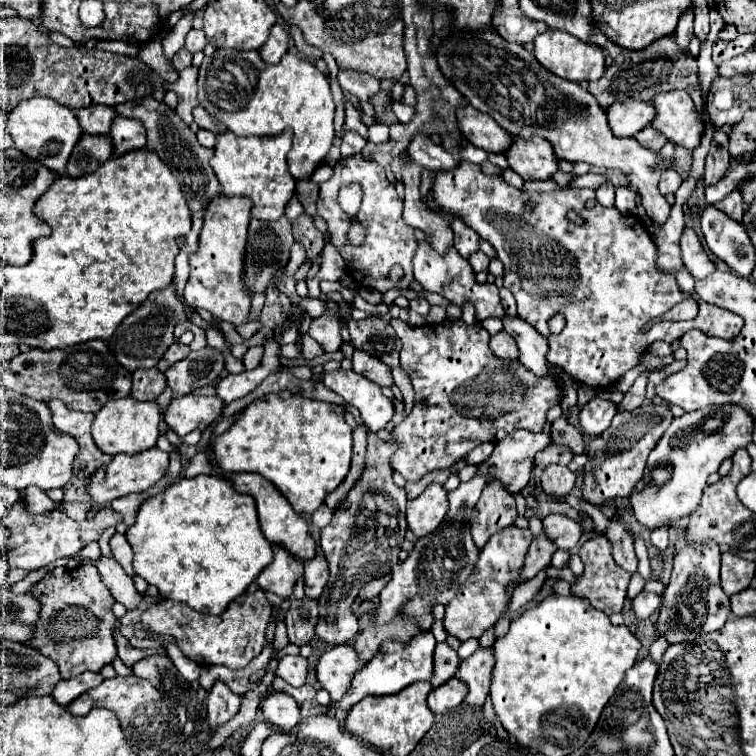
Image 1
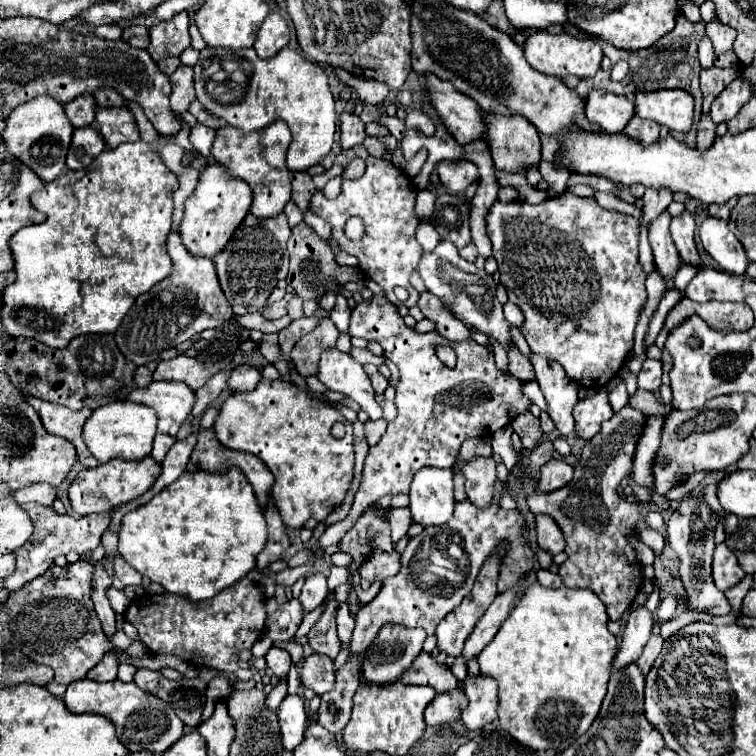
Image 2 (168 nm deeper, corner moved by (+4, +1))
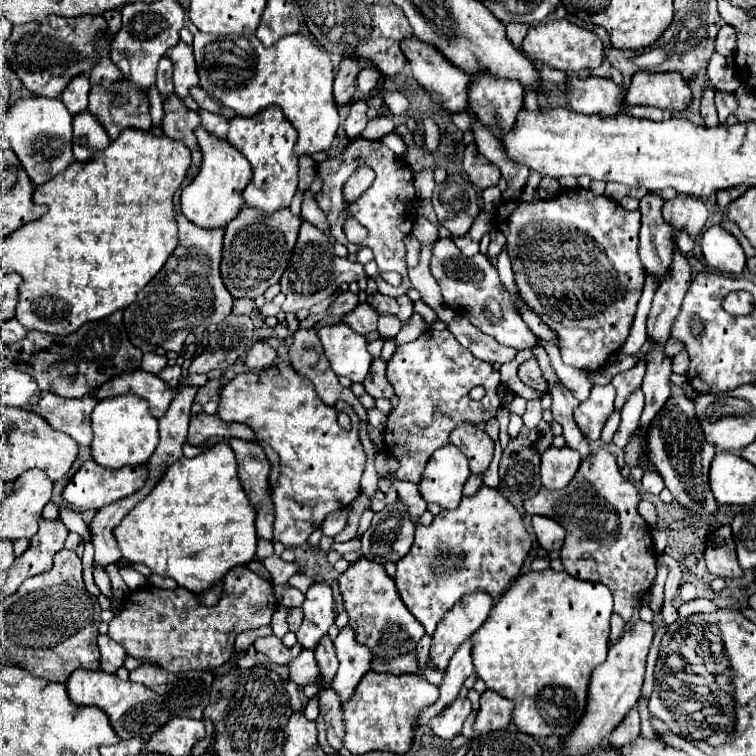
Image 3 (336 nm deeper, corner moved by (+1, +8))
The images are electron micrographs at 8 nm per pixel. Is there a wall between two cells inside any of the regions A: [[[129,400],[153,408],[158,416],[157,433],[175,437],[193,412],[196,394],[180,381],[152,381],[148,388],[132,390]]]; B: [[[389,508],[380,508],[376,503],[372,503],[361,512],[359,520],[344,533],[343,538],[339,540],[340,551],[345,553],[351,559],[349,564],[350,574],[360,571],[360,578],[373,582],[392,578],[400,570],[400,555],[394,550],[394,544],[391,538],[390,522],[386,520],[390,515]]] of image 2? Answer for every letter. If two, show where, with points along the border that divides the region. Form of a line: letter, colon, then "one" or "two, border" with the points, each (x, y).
A: one
B: two, border (395, 551), (388, 553), (376, 550), (359, 570)

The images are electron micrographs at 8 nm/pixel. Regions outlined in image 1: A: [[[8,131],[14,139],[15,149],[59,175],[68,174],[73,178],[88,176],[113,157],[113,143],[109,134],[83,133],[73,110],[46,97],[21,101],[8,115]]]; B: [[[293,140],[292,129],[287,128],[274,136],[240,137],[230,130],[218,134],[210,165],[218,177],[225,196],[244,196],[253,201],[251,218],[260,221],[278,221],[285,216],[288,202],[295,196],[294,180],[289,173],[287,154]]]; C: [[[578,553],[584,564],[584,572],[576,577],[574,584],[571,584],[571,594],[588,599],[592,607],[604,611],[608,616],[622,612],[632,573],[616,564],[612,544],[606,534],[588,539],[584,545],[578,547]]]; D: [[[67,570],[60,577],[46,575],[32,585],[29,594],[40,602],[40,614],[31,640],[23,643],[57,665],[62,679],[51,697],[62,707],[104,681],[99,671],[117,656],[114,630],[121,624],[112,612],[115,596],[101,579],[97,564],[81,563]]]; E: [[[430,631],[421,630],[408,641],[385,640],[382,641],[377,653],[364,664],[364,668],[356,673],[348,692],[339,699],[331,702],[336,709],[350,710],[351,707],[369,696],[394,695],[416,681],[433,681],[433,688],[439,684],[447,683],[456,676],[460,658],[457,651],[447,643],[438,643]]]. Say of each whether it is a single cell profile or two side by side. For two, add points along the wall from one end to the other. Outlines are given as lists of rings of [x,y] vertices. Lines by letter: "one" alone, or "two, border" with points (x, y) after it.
A: two, border (83, 134), (70, 151), (70, 156), (65, 164), (66, 173)
B: one
C: one
D: two, border (98, 672), (86, 670), (69, 679), (62, 679)
E: two, border (436, 643), (432, 654), (432, 679)

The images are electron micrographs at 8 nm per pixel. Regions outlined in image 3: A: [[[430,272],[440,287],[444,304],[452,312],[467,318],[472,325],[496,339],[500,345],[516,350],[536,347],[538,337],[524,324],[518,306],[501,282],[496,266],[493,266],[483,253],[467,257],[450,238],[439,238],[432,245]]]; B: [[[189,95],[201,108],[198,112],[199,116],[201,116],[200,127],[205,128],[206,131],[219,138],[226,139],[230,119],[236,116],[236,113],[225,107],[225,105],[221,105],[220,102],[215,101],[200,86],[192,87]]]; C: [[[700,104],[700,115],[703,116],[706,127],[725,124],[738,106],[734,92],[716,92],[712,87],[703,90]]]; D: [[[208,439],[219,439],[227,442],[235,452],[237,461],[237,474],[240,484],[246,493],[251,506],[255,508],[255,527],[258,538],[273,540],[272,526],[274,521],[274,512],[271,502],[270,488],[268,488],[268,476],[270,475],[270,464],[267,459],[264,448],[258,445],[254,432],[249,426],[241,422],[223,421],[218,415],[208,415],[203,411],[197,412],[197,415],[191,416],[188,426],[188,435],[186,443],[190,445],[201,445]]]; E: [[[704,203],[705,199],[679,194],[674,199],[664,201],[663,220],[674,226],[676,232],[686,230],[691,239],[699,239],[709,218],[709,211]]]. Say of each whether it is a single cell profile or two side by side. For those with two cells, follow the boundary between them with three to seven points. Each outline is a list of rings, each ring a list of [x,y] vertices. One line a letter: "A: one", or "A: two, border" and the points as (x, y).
A: one
B: two, border (201, 110), (204, 109), (213, 113), (223, 114), (229, 120)
C: two, border (716, 92), (713, 101), (719, 123)
D: two, border (226, 441), (235, 436), (256, 442)
E: one

